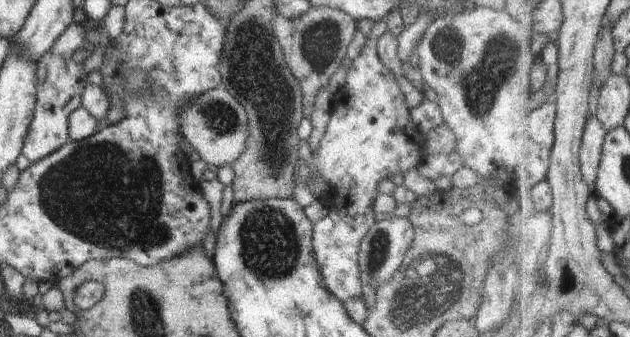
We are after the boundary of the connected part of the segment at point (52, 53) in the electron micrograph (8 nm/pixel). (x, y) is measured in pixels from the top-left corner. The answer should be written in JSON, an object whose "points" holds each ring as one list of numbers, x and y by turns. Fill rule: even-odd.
{"points":[[72,23,50,47,50,51,37,61,36,104,22,149,22,154,29,162,41,161,71,141,68,121,70,115,81,107,81,98,89,83,89,74,84,70,84,60,76,62,73,54,85,47,84,27,81,24]]}

